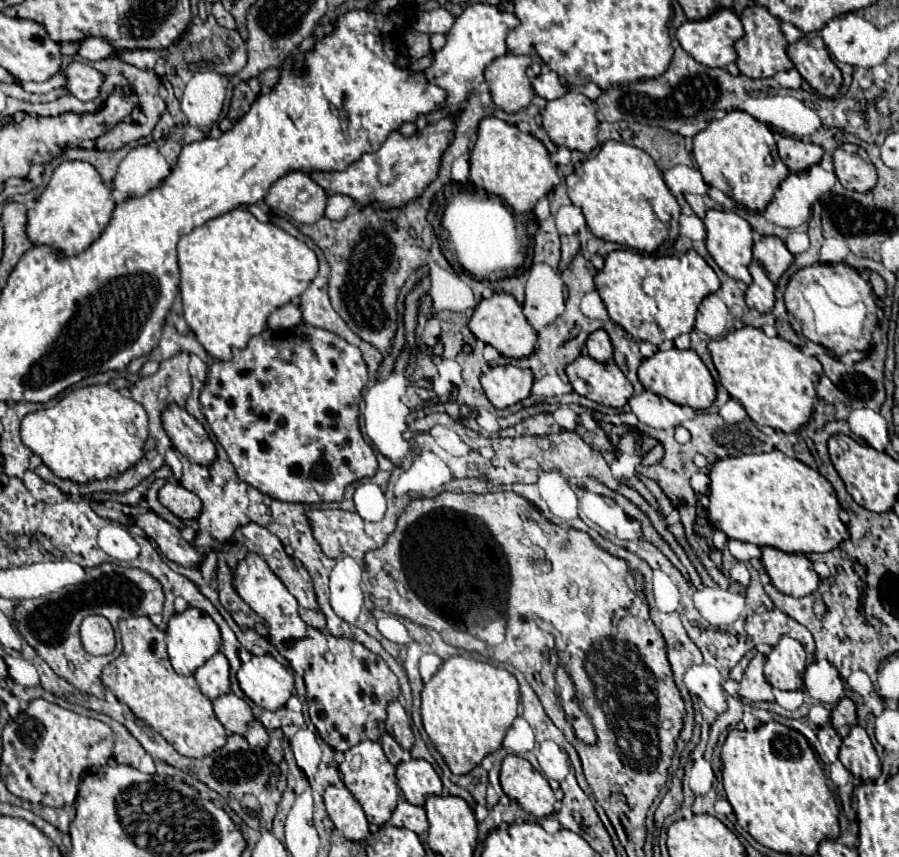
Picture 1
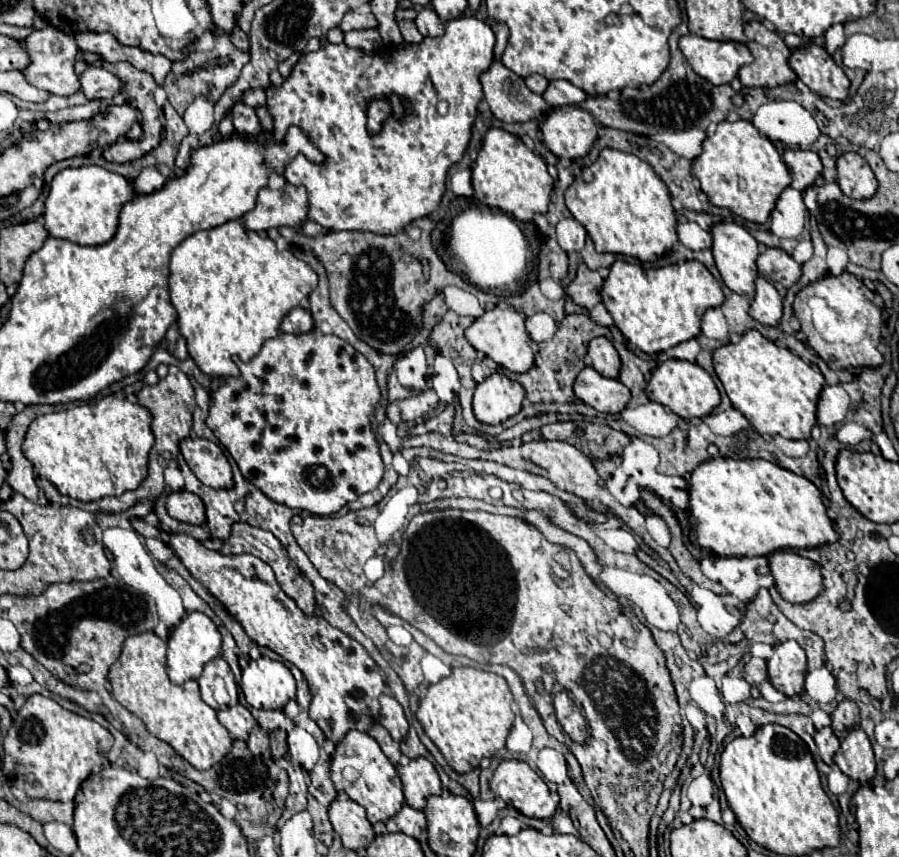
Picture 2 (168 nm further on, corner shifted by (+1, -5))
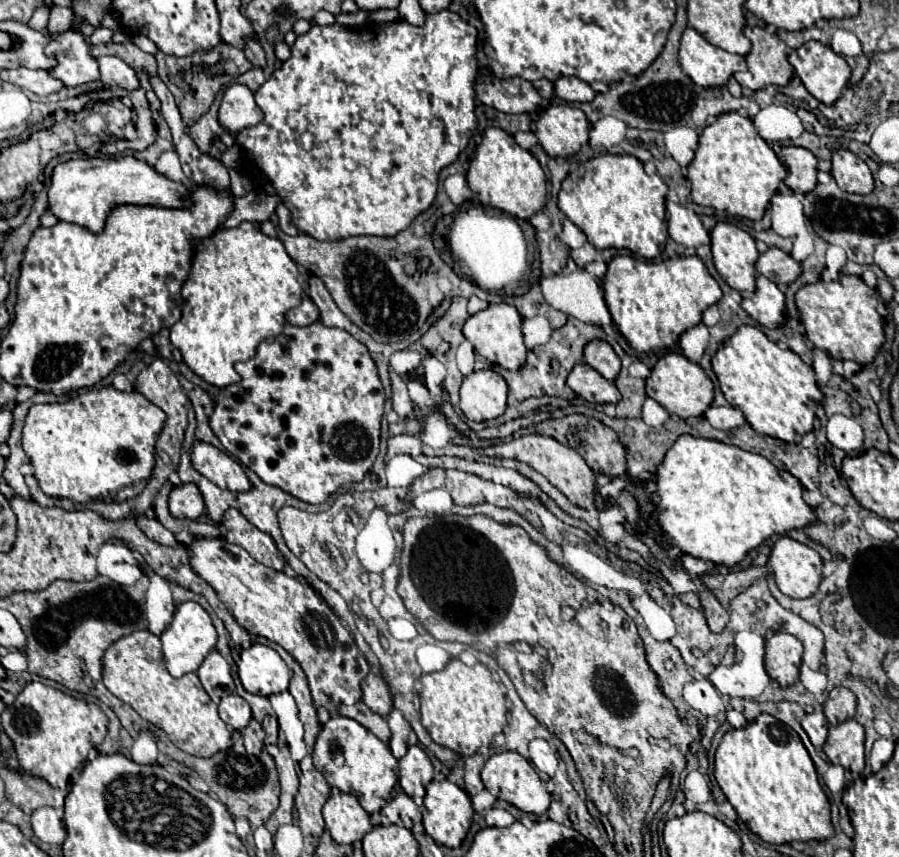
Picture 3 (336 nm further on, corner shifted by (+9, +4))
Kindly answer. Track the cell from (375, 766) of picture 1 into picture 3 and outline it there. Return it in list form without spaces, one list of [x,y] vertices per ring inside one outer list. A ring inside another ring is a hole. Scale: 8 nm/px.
[[[333,716],[327,724],[323,724],[315,740],[313,764],[325,776],[329,786],[353,794],[369,814],[379,812],[391,800],[391,792],[397,784],[399,764],[391,754],[389,746],[383,744],[375,734],[371,734],[359,722],[345,716]]]

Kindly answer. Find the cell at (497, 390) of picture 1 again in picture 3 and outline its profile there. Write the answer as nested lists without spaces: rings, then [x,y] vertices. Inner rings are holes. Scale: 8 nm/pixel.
[[[477,370],[461,384],[461,410],[473,422],[501,416],[507,406],[507,384],[493,370]]]

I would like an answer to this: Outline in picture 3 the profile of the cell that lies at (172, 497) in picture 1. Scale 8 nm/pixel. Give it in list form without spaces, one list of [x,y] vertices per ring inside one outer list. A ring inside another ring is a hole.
[[[183,484],[169,494],[169,510],[175,518],[197,520],[205,512],[205,502],[195,484]]]

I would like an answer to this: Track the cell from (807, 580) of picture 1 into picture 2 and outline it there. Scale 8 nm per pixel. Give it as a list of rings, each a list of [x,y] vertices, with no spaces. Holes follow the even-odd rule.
[[[777,551],[769,557],[771,575],[781,597],[789,603],[813,601],[823,591],[823,577],[817,563],[795,551]]]

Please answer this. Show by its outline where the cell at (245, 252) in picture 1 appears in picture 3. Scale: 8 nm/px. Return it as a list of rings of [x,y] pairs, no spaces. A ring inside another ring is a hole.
[[[241,222],[235,228],[219,228],[209,240],[203,240],[193,256],[193,266],[189,278],[183,284],[181,296],[185,300],[181,320],[171,326],[171,344],[181,350],[183,362],[207,384],[217,388],[227,388],[241,380],[235,372],[237,362],[245,362],[255,356],[261,342],[271,342],[279,338],[285,326],[285,314],[301,304],[305,292],[305,280],[301,268],[287,254],[285,246],[277,238],[265,236],[251,222]]]

